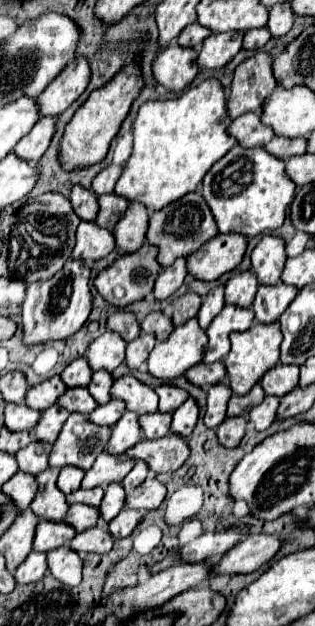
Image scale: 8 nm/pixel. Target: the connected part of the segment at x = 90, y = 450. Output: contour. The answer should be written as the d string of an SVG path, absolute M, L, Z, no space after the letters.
M71 413L53 443L49 453L49 467L81 467L87 471L99 453L105 451L111 435L111 427L99 427L89 423L87 415Z

